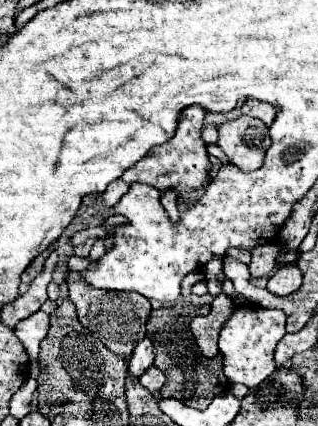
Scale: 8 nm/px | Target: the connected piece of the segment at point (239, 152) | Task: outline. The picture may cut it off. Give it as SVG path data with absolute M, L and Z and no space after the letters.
M241 115L239 119L219 125L217 145L223 149L229 163L239 167L239 171L243 173L251 173L261 167L271 139L263 121Z

